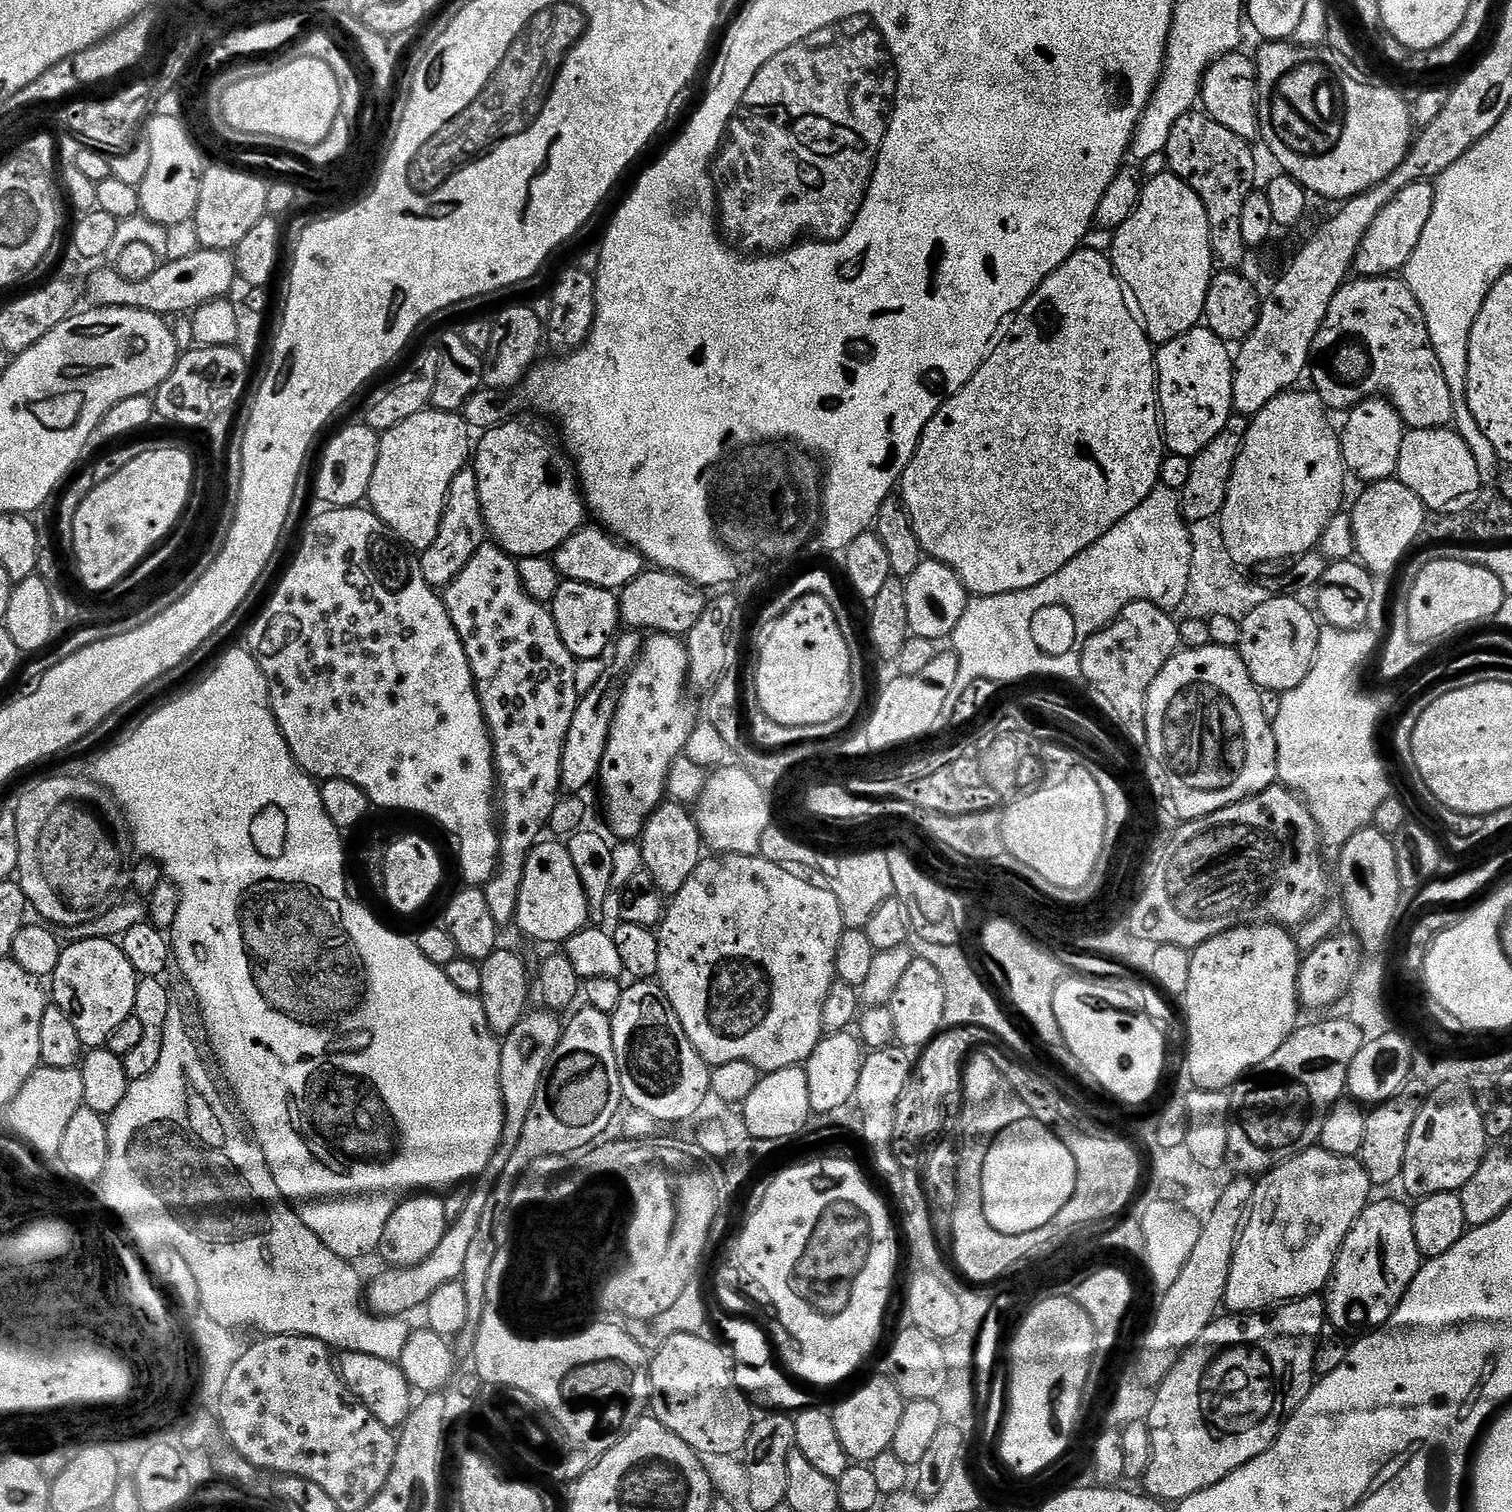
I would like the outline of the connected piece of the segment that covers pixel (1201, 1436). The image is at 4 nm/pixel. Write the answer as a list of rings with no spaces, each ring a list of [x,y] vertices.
[[[1313,1294],[1302,1296],[1299,1300],[1289,1300],[1279,1305],[1271,1314],[1228,1314],[1225,1317],[1225,1320],[1223,1318],[1213,1320],[1210,1326],[1206,1326],[1206,1330],[1202,1330],[1198,1342],[1191,1344],[1180,1355],[1180,1360],[1172,1367],[1168,1377],[1156,1388],[1157,1402],[1146,1421],[1152,1435],[1152,1461],[1148,1472],[1142,1477],[1142,1485],[1144,1484],[1143,1491],[1147,1495],[1161,1502],[1169,1502],[1168,1500],[1179,1502],[1190,1498],[1194,1494],[1222,1482],[1222,1478],[1226,1478],[1246,1462],[1258,1458],[1258,1454],[1262,1454],[1276,1441],[1281,1428],[1284,1427],[1284,1421],[1296,1411],[1296,1407],[1307,1398],[1308,1391],[1312,1389],[1316,1372],[1316,1346],[1320,1343],[1321,1336],[1326,1332],[1326,1304],[1319,1295]]]

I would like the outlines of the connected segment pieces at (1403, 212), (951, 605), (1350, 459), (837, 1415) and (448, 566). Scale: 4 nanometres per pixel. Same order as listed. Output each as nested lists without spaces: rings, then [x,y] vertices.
[[[1427,179],[1414,182],[1397,194],[1378,214],[1378,218],[1374,218],[1370,226],[1358,257],[1359,275],[1366,277],[1399,273],[1408,263],[1410,254],[1414,254],[1414,246],[1418,246],[1418,238],[1422,238],[1422,230],[1426,230],[1426,222],[1430,222],[1435,201],[1435,187]]]
[[[924,558],[916,571],[914,571],[914,574],[906,580],[904,590],[911,635],[933,642],[941,642],[940,640],[947,641],[951,637],[952,631],[958,626],[958,622],[964,617],[964,611],[967,610],[970,599],[970,593],[964,587],[963,582],[960,581],[958,573],[953,568],[947,568],[939,560]]]
[[[1366,398],[1366,406],[1359,403],[1348,414],[1348,421],[1342,427],[1345,465],[1351,471],[1353,468],[1364,482],[1395,477],[1400,462],[1398,440],[1404,440],[1406,435],[1406,428],[1398,428],[1401,413],[1391,403],[1382,406],[1382,398]]]
[[[884,1378],[884,1380],[872,1380],[869,1384],[862,1385],[857,1392],[850,1393],[837,1408],[831,1409],[834,1430],[838,1430],[838,1442],[842,1442],[849,1461],[868,1462],[864,1460],[876,1460],[884,1451],[887,1453],[891,1449],[894,1434],[898,1434],[898,1422],[902,1422],[905,1403],[905,1398],[896,1389],[895,1382],[890,1378]]]
[[[457,479],[448,493],[448,506],[444,509],[444,519],[440,521],[438,538],[422,556],[424,577],[428,585],[437,590],[444,590],[452,585],[485,542],[486,525],[484,507],[480,501],[480,485],[475,479]]]

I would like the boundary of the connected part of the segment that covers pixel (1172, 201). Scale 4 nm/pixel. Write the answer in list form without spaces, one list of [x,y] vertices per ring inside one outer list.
[[[1171,170],[1145,183],[1140,189],[1140,200],[1136,209],[1126,218],[1120,228],[1115,229],[1110,259],[1116,275],[1124,281],[1124,287],[1136,299],[1138,311],[1148,329],[1153,345],[1159,346],[1186,334],[1204,320],[1204,307],[1208,287],[1214,275],[1212,254],[1212,227],[1208,221],[1208,208],[1182,177]]]

